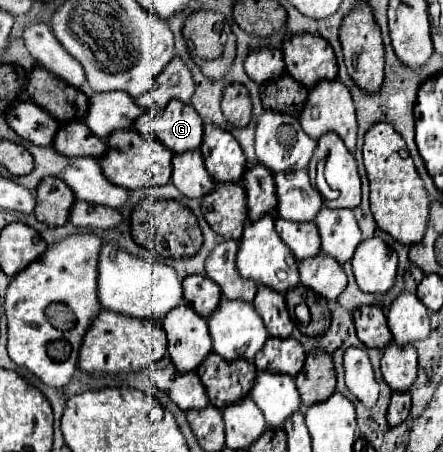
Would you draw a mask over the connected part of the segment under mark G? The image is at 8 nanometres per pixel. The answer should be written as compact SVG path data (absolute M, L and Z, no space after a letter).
M170 100L166 108L144 112L134 122L136 130L144 136L158 138L172 152L196 150L202 144L204 122L192 104Z

